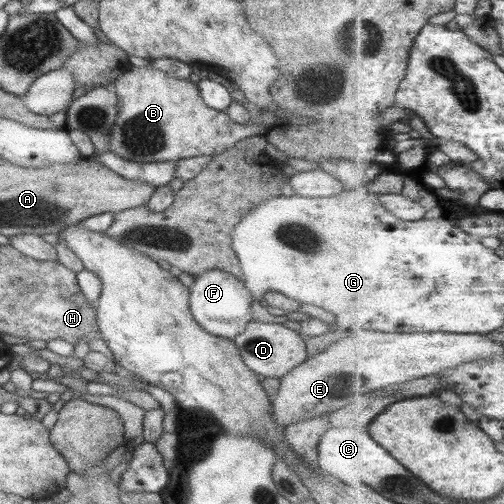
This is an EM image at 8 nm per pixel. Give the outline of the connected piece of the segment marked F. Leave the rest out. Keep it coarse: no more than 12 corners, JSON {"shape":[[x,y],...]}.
{"shape":[[222,270],[193,276],[197,325],[233,341],[251,320],[252,294]]}

